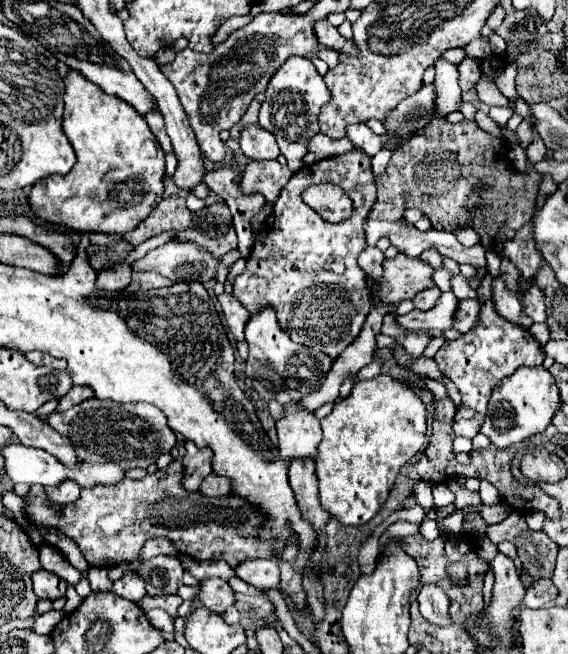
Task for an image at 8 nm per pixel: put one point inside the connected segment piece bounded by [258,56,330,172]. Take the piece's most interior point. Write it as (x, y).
(297, 92)

